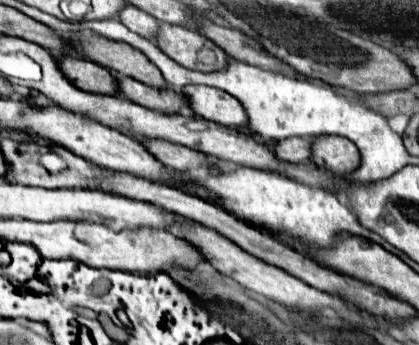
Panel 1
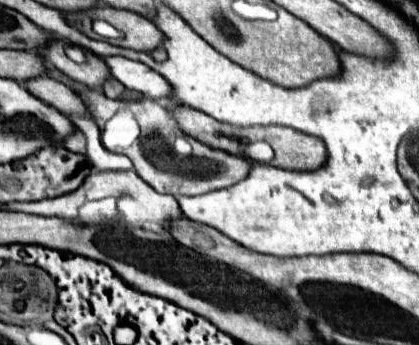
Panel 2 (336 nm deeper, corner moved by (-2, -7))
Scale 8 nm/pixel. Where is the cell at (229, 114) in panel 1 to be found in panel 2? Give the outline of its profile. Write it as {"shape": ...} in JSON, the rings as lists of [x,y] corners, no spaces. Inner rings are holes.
{"shape":[[[109,57],[105,61],[111,67],[111,75],[121,81],[127,89],[139,91],[149,99],[167,99],[173,91],[171,83],[163,81],[163,75],[155,73],[151,67],[131,61],[125,57]]]}

